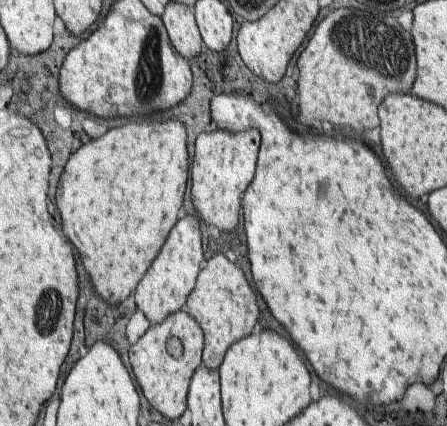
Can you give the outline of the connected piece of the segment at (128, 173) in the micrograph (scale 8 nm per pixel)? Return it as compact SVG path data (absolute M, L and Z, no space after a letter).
M134 118L126 125L114 127L102 137L86 143L68 159L56 189L56 203L62 223L66 225L66 237L74 241L74 247L78 249L78 255L90 275L94 293L98 293L98 297L102 297L108 305L118 307L135 293L138 283L157 259L166 235L178 223L178 211L188 183L188 169L190 159L186 151L186 127L178 119L156 121Z

